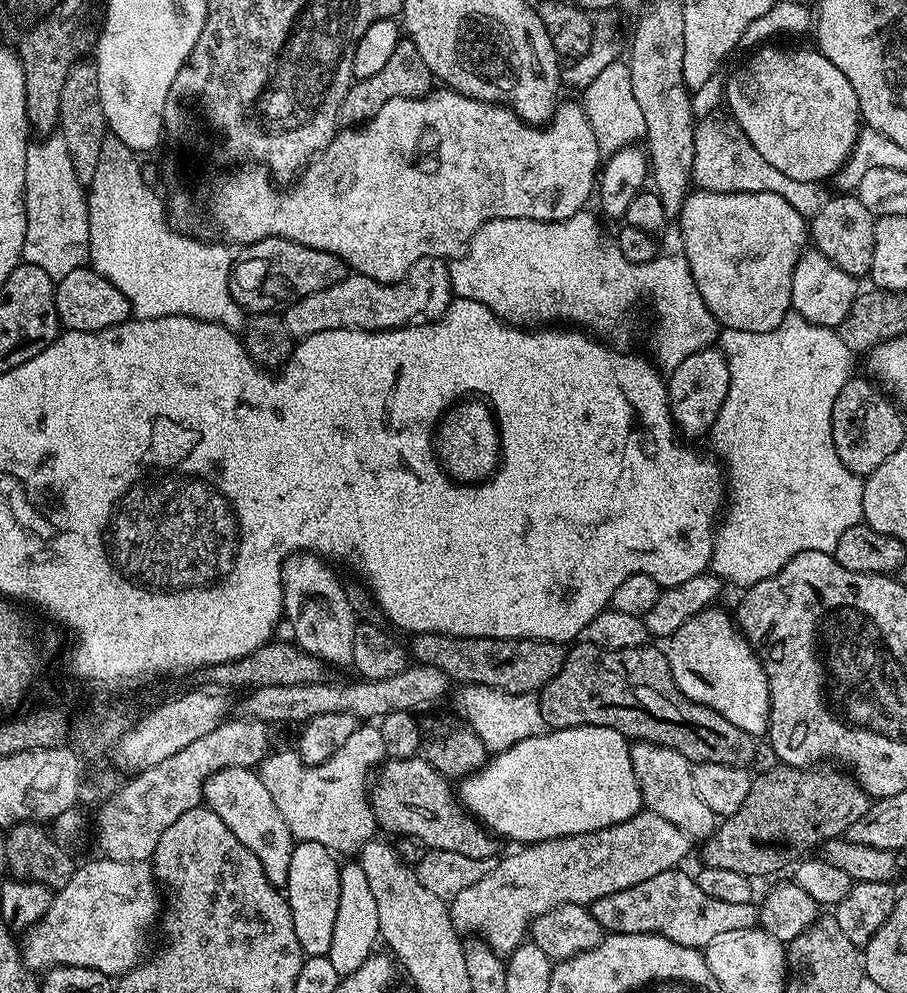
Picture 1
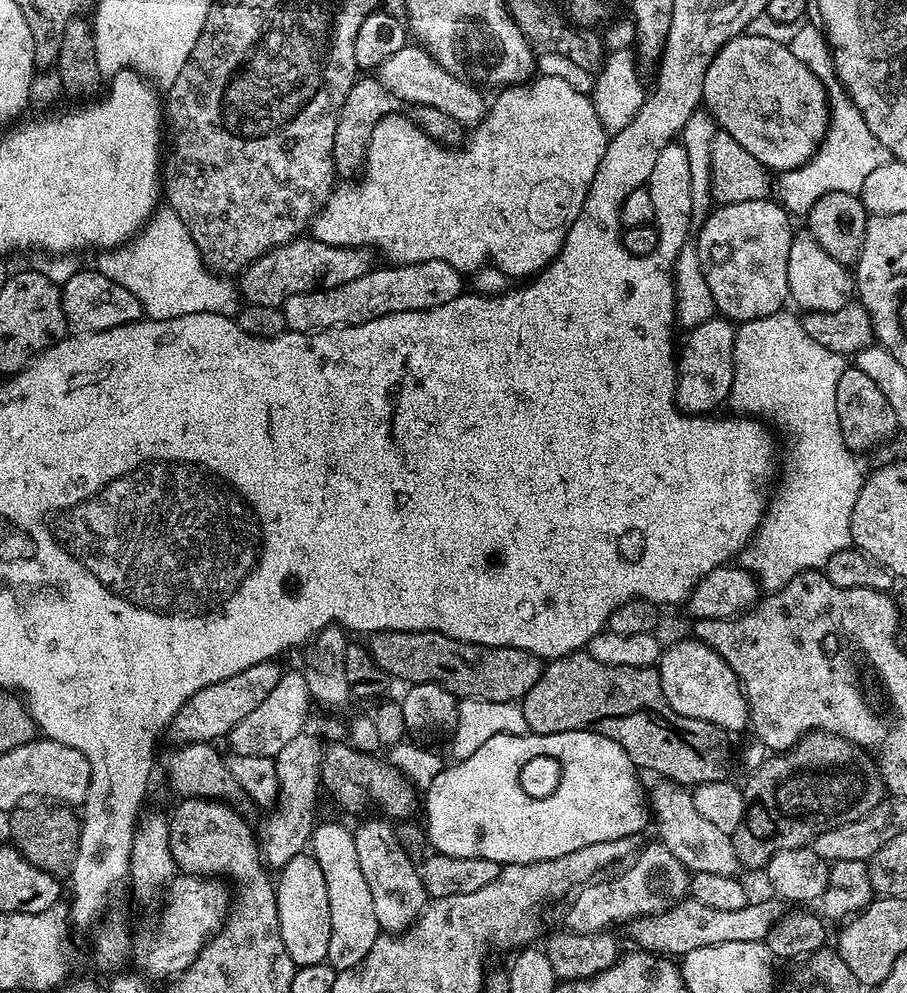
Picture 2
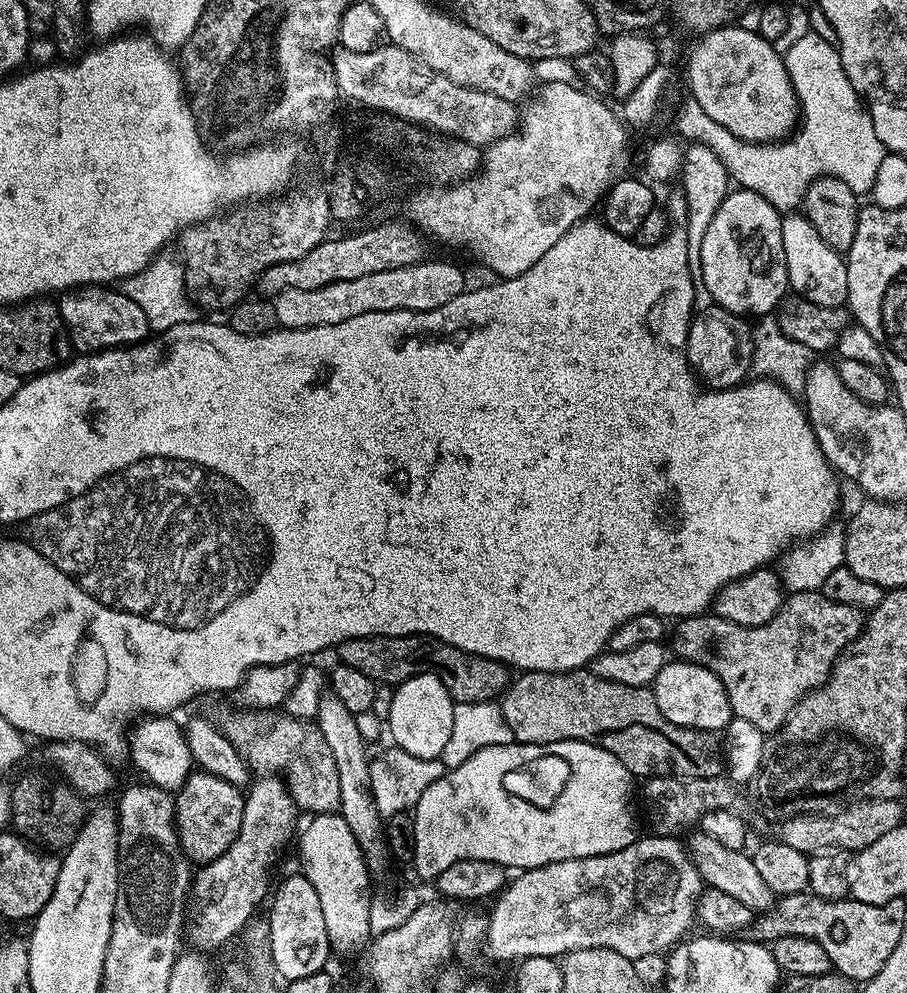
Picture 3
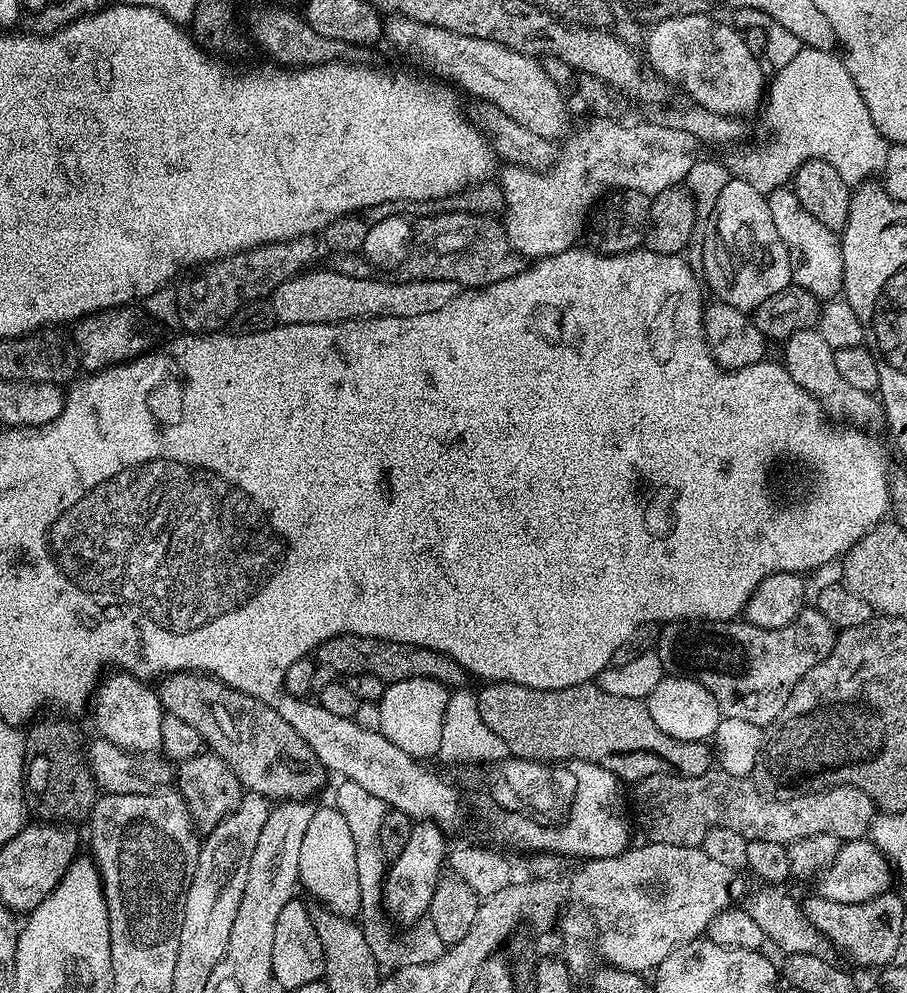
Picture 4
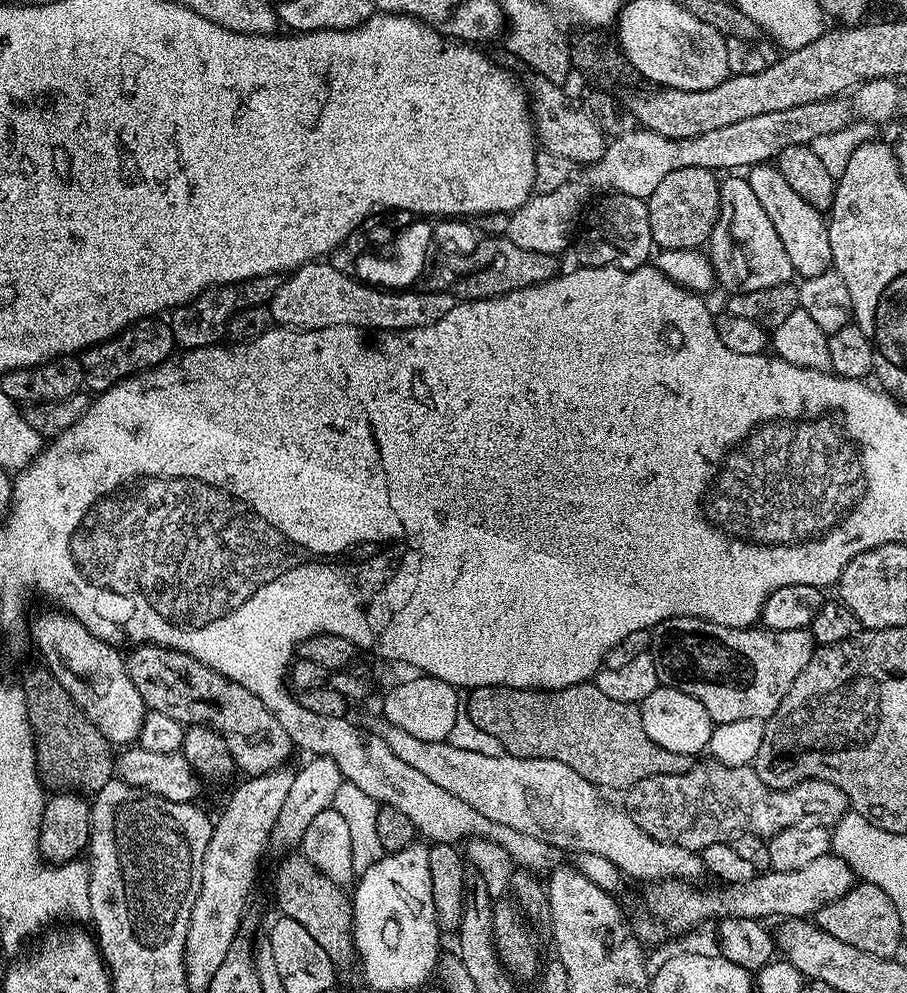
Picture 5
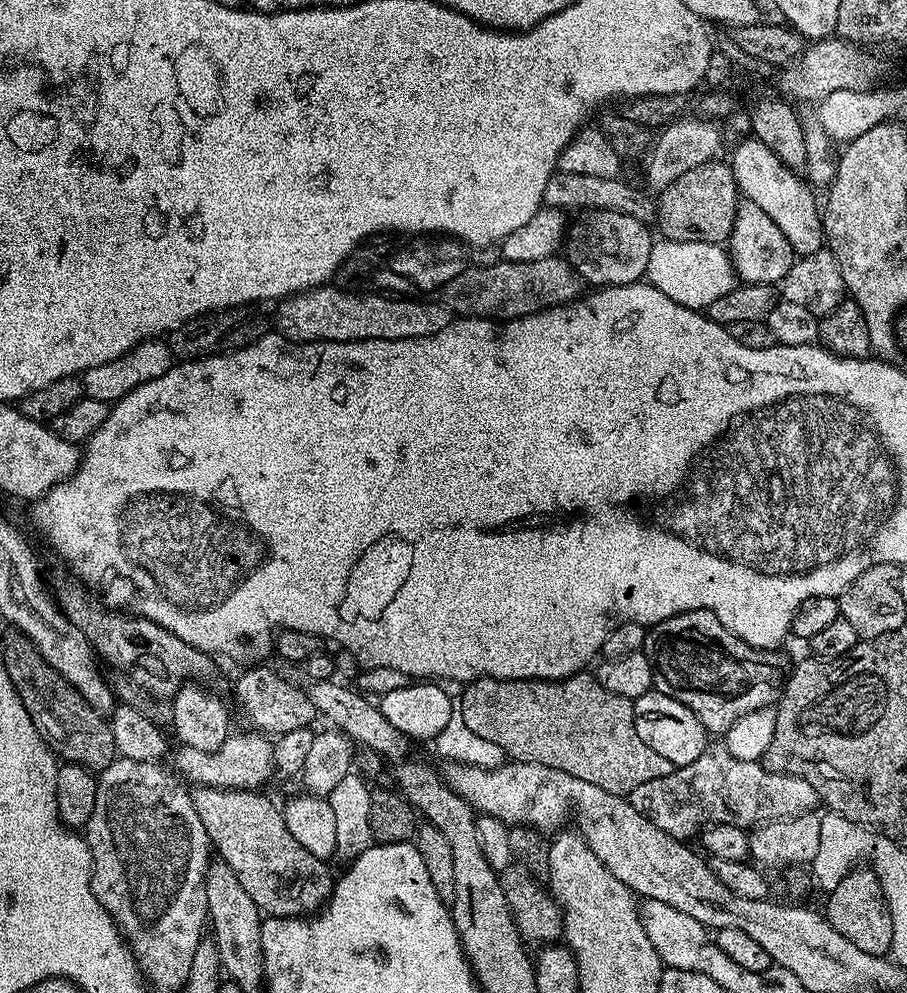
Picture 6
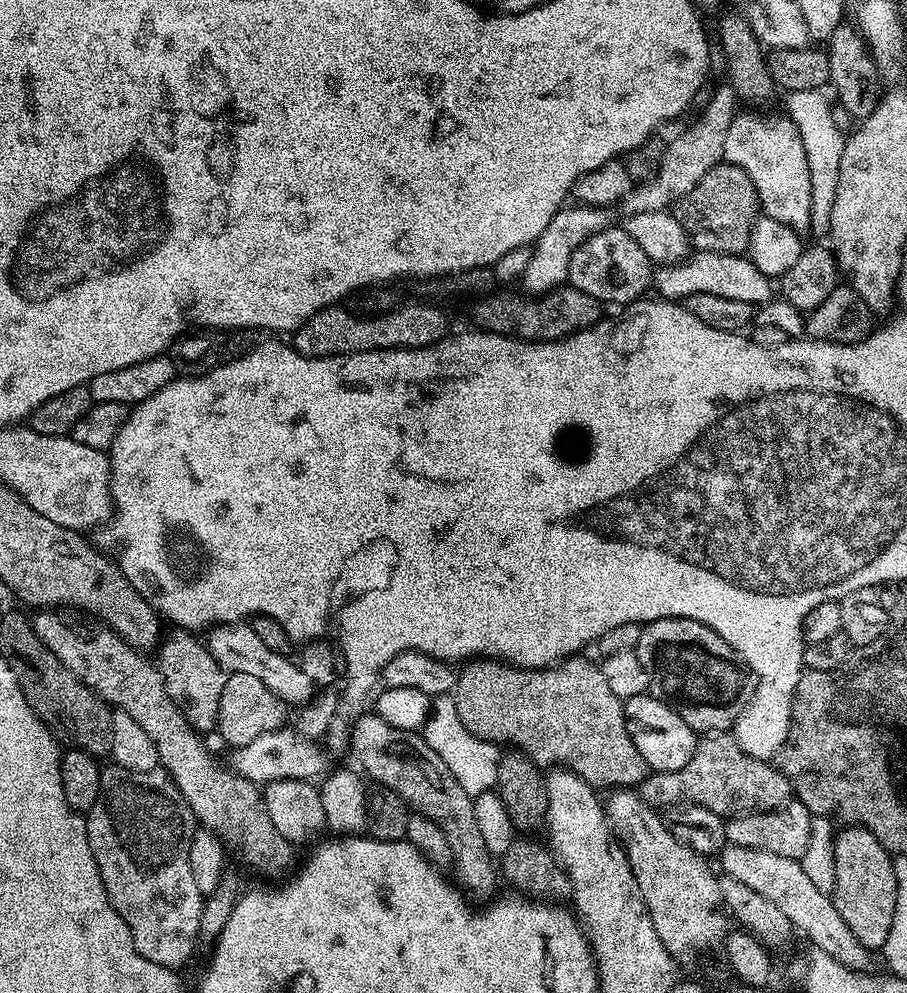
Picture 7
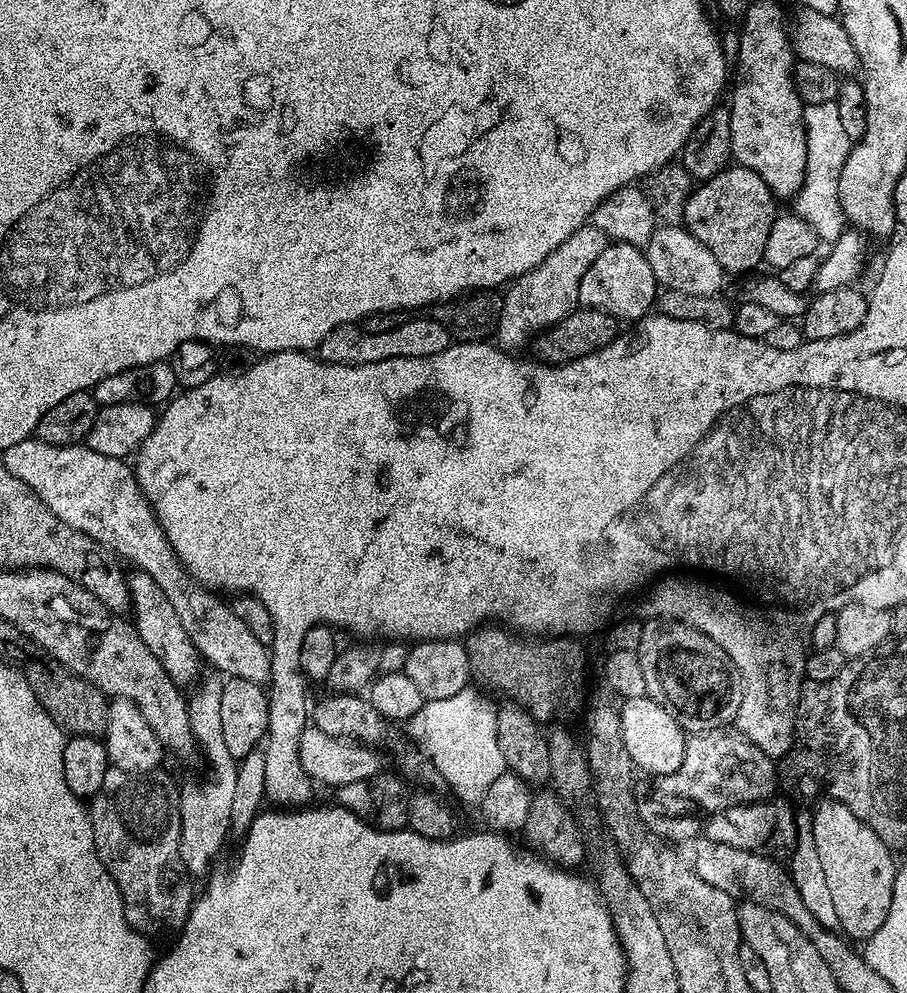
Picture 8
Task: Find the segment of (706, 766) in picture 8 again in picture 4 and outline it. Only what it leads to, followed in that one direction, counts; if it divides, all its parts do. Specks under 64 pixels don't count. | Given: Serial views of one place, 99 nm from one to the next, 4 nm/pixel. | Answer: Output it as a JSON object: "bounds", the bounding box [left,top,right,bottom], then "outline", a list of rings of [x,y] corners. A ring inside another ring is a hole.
{"bounds":[630,770,874,848],"outline":[[[719,770],[698,774],[698,778],[681,776],[645,776],[635,781],[636,793],[630,796],[630,804],[636,807],[636,820],[653,844],[699,848],[711,828],[738,830],[748,840],[793,844],[796,840],[810,838],[814,834],[830,834],[842,842],[859,840],[871,829],[874,805],[864,791],[849,784],[838,784],[834,788],[822,788],[819,792],[807,792],[789,800],[774,800],[761,794],[747,776],[735,776]]]}

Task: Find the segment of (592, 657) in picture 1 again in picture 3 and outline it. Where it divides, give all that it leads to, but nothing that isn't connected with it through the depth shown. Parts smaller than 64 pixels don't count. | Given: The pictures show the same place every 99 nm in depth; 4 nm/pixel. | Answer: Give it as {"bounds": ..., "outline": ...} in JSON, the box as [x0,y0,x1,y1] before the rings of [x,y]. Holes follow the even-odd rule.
{"bounds":[498,670,726,780],"outline":[[[577,670],[575,672],[520,672],[517,677],[517,680],[515,677],[509,683],[503,696],[499,697],[498,700],[500,712],[505,718],[506,726],[513,732],[515,743],[549,744],[550,742],[562,742],[563,740],[585,740],[591,744],[602,746],[602,750],[610,750],[610,754],[614,754],[614,758],[618,758],[618,762],[622,762],[622,766],[626,766],[626,770],[630,770],[633,777],[636,778],[683,776],[686,780],[705,780],[706,778],[717,778],[725,771],[726,761],[717,733],[703,732],[697,728],[674,726],[674,722],[670,722],[662,714],[662,710],[658,710],[658,702],[656,701],[655,694],[652,693],[651,687],[639,688],[638,686],[622,686],[622,682],[606,682],[606,678],[598,678],[591,670]]]}

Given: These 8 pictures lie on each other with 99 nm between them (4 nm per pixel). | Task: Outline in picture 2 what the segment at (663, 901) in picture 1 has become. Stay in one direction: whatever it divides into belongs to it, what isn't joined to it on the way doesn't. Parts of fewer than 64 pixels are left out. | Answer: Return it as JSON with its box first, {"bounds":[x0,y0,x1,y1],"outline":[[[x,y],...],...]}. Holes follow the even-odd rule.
{"bounds":[626,898,786,958],"outline":[[[685,898],[664,912],[629,920],[626,931],[637,949],[663,954],[668,958],[683,958],[690,954],[690,950],[698,950],[698,946],[718,946],[718,942],[764,942],[786,911],[779,899],[771,899],[753,899],[742,906],[742,910],[714,910],[714,906],[706,906],[706,902]]]}

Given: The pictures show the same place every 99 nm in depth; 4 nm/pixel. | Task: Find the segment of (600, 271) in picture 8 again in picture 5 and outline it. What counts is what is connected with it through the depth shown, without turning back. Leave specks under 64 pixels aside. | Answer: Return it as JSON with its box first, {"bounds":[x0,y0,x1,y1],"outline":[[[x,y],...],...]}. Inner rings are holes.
{"bounds":[576,192,654,272],"outline":[[[621,192],[604,195],[608,196],[602,197],[593,206],[584,233],[583,228],[579,233],[580,245],[576,248],[580,255],[579,263],[585,268],[620,268],[623,272],[645,267],[654,252],[647,203]]]}

